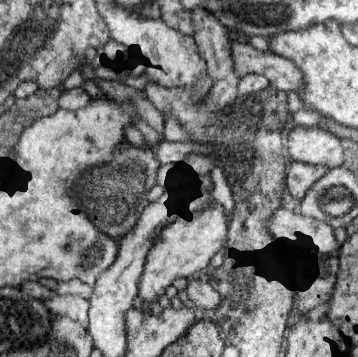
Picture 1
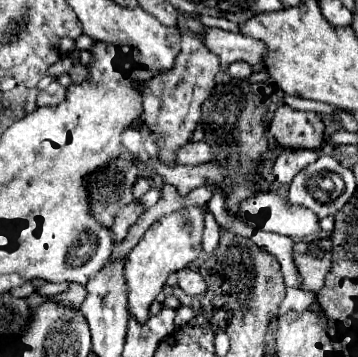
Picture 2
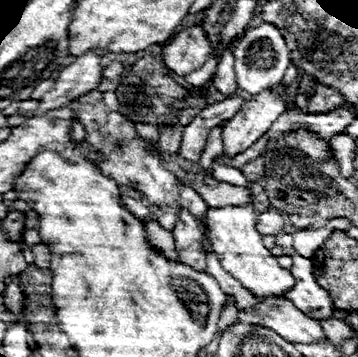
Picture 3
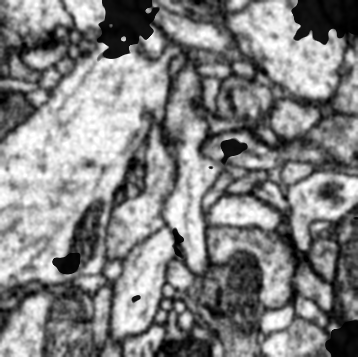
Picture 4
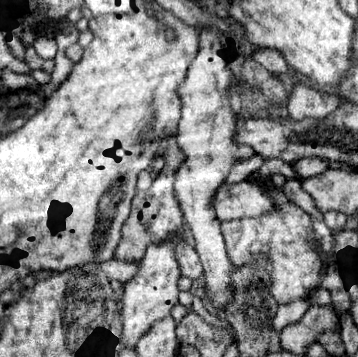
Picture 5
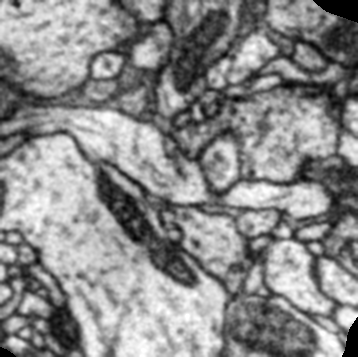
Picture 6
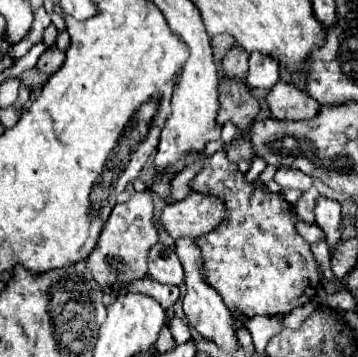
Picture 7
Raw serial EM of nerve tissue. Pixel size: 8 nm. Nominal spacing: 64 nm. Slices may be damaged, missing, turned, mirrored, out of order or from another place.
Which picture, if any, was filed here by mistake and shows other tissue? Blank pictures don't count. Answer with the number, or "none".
none

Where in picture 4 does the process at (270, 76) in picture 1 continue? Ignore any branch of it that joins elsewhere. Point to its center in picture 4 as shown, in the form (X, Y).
(187, 33)

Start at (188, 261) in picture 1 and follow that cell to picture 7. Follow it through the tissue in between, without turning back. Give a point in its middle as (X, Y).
(134, 321)

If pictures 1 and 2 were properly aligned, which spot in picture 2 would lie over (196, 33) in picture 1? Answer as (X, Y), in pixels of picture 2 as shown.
(175, 23)

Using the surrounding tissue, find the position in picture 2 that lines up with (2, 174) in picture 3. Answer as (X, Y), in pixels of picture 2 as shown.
(97, 22)

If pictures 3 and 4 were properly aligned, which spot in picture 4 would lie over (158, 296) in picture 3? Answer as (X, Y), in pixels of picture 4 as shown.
(66, 218)

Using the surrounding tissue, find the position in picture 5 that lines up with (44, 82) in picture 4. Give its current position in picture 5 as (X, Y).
(62, 71)

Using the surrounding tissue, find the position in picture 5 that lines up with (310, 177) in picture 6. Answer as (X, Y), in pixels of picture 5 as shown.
(243, 291)

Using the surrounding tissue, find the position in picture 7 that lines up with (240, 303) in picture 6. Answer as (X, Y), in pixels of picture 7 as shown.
(84, 280)

